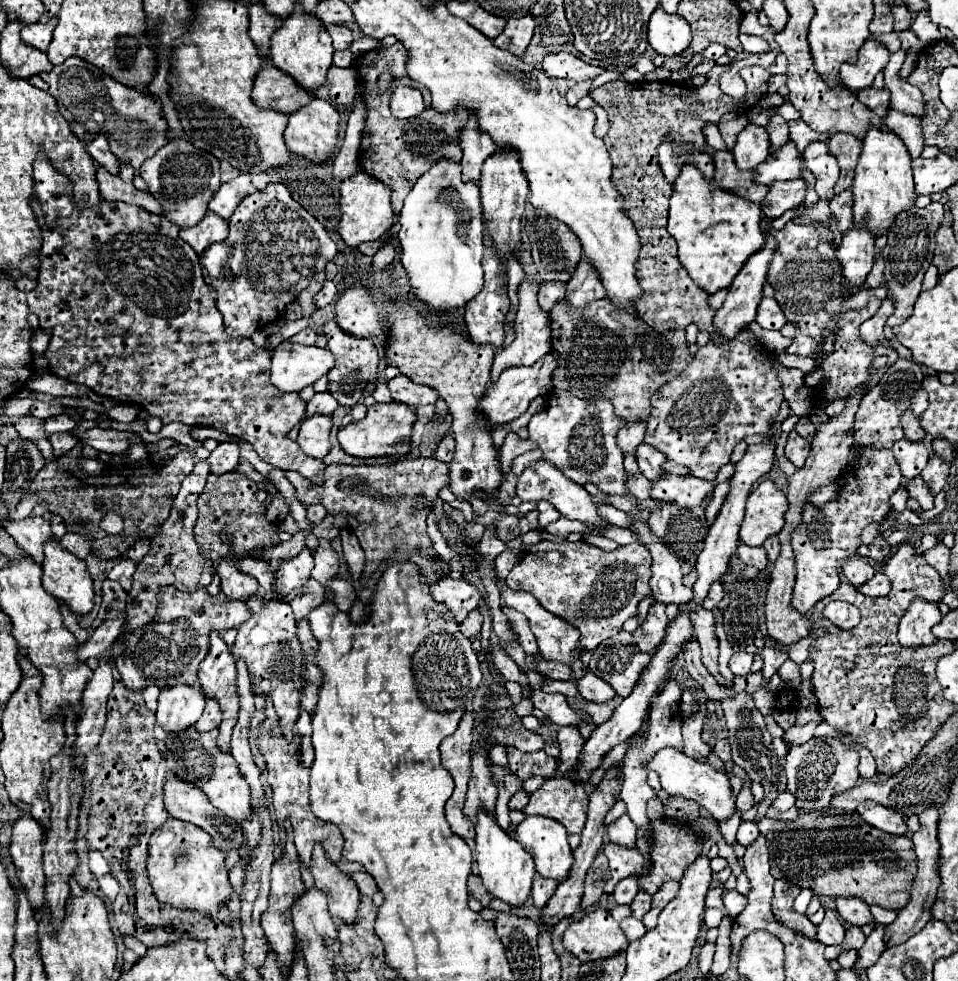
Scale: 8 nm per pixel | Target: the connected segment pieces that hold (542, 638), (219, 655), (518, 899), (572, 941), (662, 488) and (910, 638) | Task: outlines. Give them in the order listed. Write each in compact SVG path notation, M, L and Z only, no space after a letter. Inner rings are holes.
M497 578L497 584L501 588L501 600L509 608L515 608L515 610L523 612L527 616L527 620L531 622L531 630L533 630L533 634L537 638L541 654L545 658L549 658L549 660L555 660L555 662L569 662L573 666L573 678L571 678L571 682L577 684L577 678L581 678L581 674L585 674L583 666L581 666L581 650L577 646L577 642L579 642L579 630L575 630L575 626L569 626L569 622L557 618L555 614L545 612L545 608L541 608L541 604L537 604L537 600L531 594L527 594L527 592L513 592L505 584L505 580L499 580L499 578Z
M213 632L211 636L211 648L207 658L201 662L199 666L199 686L205 698L213 698L219 702L221 712L223 712L223 722L219 726L219 736L217 736L217 746L221 748L221 752L229 752L229 740L231 740L231 732L237 724L237 714L239 714L239 696L237 696L237 668L235 668L235 658L229 654L229 646L223 642L221 632Z
M479 812L477 818L479 822L475 824L477 830L475 852L483 886L493 898L499 898L509 906L521 906L531 896L531 882L535 876L533 858L513 836L509 836L505 830L499 828L499 824L495 824L495 820L489 814Z
M597 908L567 928L563 946L581 962L593 962L625 952L629 940L619 928L619 922L615 922L607 910Z
M665 474L657 482L653 482L649 496L653 500L669 500L677 506L699 506L703 500L709 500L715 484L705 482L693 476L677 476L677 474Z
M917 600L909 606L899 624L899 644L903 648L921 648L937 642L931 628L941 622L941 612L937 604Z

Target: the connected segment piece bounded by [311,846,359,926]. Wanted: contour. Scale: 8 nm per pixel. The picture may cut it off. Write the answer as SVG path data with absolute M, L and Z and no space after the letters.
M321 846L313 850L311 872L315 878L315 886L327 894L331 916L337 922L349 926L357 924L357 908L359 908L357 886L353 886L353 882L349 882L349 876L343 874L337 866L333 866L325 858L325 850L321 850Z

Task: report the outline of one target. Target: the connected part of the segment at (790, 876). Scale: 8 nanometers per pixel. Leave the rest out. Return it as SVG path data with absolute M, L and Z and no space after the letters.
M823 808L819 812L799 812L795 822L777 822L777 820L761 820L759 832L769 842L769 860L771 860L771 874L773 878L789 880L799 888L809 888L821 896L855 896L861 898L865 904L877 904L889 910L901 910L909 900L909 886L915 880L915 850L913 842L907 836L893 836L883 830L873 828L867 824L857 812L833 810Z

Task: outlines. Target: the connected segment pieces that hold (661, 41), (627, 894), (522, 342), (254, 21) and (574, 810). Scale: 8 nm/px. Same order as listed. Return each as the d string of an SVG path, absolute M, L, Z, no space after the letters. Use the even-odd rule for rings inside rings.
M657 8L649 20L649 44L657 54L677 56L691 44L691 28L677 14L663 14Z
M629 876L629 878L625 878L625 880L621 880L621 882L617 884L613 898L615 898L617 904L629 906L629 904L633 902L637 890L639 890L639 888L637 888L637 876Z
M525 278L521 288L519 288L519 310L517 310L517 318L515 318L515 340L505 346L501 352L495 354L495 362L491 368L491 382L495 382L499 378L499 374L511 366L533 366L539 358L543 358L545 354L551 352L549 346L549 318L547 312L543 312L537 304L537 284L531 278Z
M251 4L249 6L249 18L251 18L251 28L249 28L251 40L255 42L261 56L269 56L271 36L281 26L281 20L267 14L263 4Z
M555 776L531 794L523 814L553 818L563 824L569 834L581 834L587 820L587 794L581 784Z

